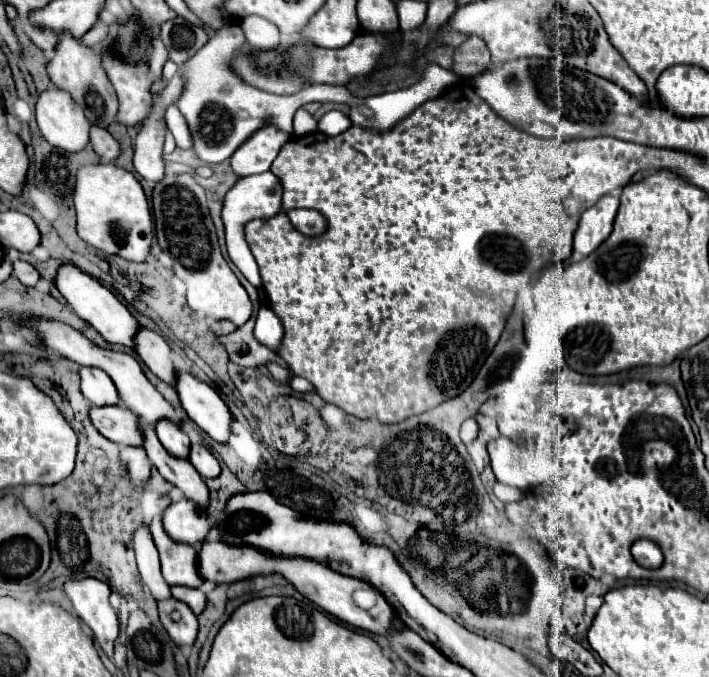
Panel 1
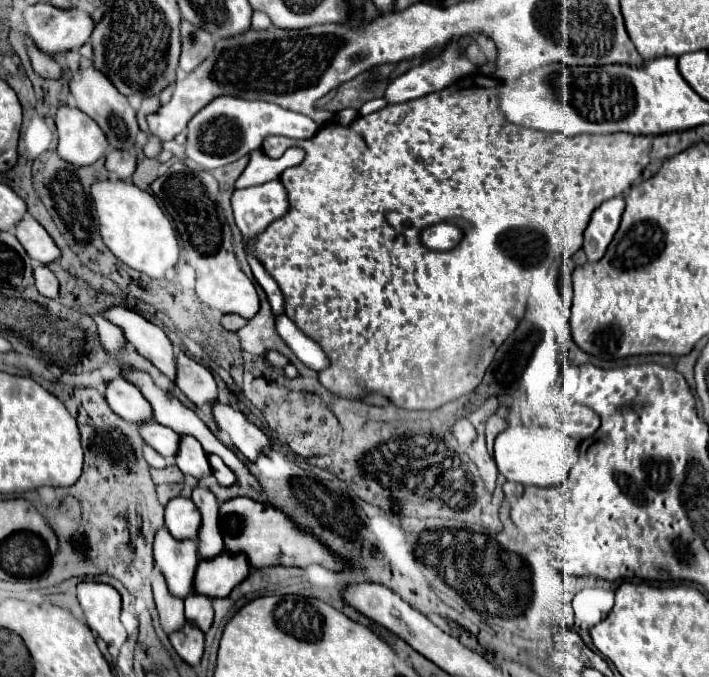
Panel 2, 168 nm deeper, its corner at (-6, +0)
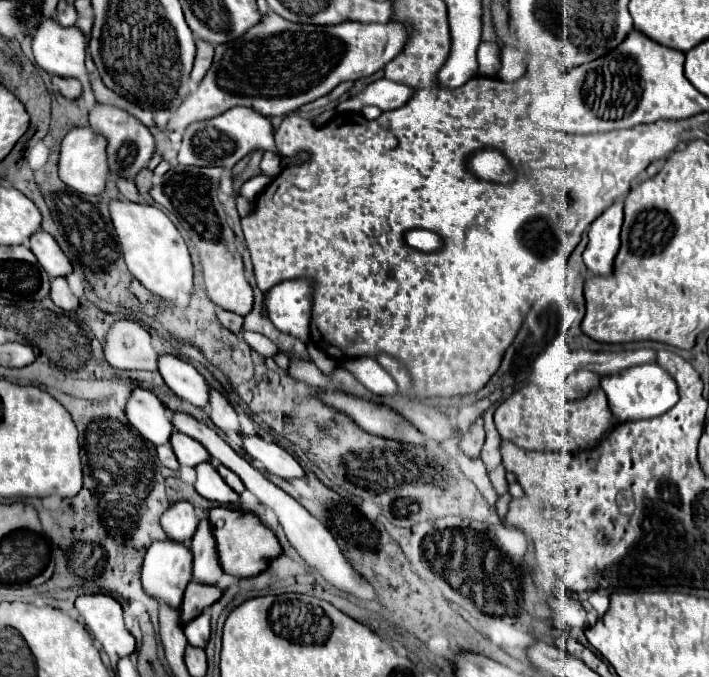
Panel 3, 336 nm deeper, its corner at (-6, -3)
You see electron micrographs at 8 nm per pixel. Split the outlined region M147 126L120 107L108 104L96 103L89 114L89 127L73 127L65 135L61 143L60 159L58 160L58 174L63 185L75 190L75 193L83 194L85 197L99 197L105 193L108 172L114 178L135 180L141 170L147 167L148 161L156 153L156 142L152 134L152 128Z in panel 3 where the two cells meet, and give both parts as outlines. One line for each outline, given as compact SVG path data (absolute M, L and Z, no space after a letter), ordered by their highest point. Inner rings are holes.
M96 103L89 114L89 128L101 134L107 140L107 163L114 178L135 180L141 170L147 167L148 161L156 153L156 142L152 128L147 126L120 107Z
M73 127L61 143L58 174L63 185L85 197L99 197L105 193L108 181L107 140L89 127Z

